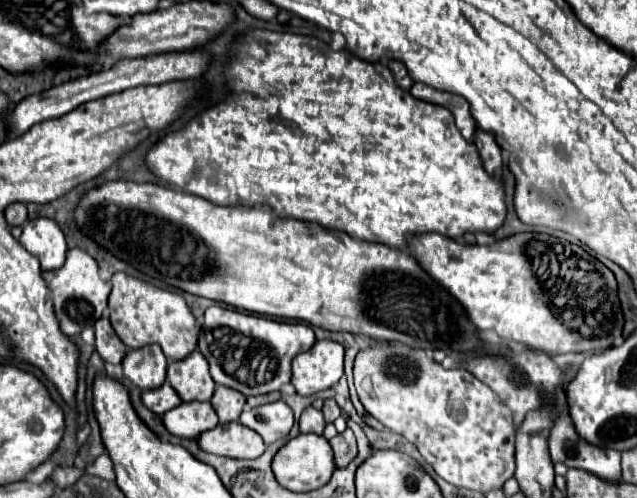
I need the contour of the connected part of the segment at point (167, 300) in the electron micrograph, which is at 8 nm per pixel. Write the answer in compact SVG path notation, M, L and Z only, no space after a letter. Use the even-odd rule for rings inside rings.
M115 273L111 285L113 285L109 295L111 325L117 337L121 337L121 341L127 347L139 349L143 345L157 343L161 345L165 357L171 361L179 361L187 357L191 351L195 351L199 327L195 327L195 317L181 295L159 289L151 283L129 277L125 273Z

